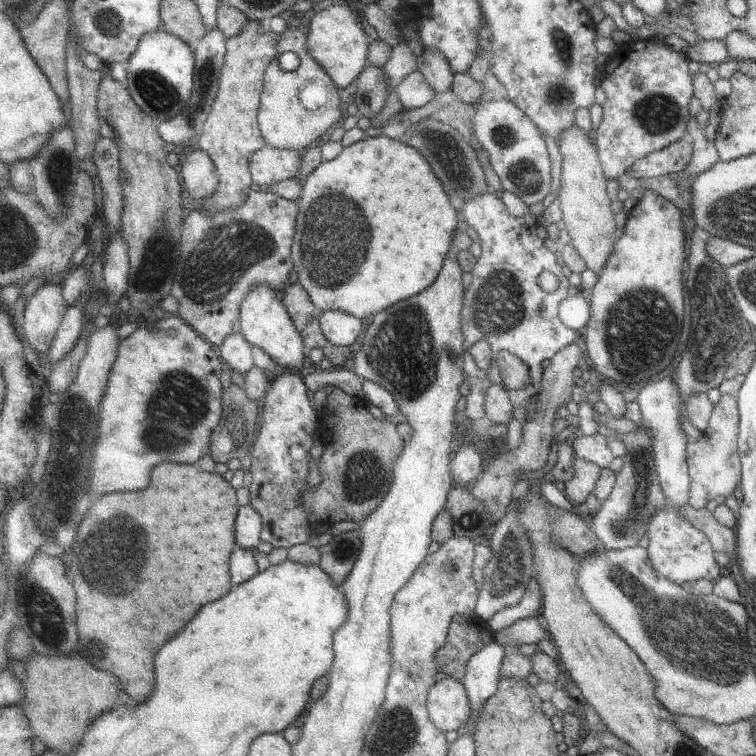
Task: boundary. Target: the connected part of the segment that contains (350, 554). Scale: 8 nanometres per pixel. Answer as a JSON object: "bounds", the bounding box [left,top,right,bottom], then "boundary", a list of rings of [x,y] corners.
{"bounds":[318,530,361,586],"boundary":[[[360,530],[334,535],[330,542],[319,548],[318,566],[330,574],[336,586],[343,586],[361,552]]]}

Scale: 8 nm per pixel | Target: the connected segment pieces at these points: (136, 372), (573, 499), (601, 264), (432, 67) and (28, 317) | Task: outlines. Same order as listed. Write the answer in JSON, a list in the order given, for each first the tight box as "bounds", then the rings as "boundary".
[{"bounds":[89,314,222,496],"boundary":[[[167,314],[160,321],[151,317],[121,342],[121,349],[109,380],[101,408],[101,428],[93,470],[89,474],[91,492],[104,496],[120,490],[146,490],[152,482],[152,470],[160,462],[194,464],[211,454],[210,442],[215,444],[220,426],[222,398],[222,362],[202,335],[176,314]]]},{"bounds":[564,457,601,504],"boundary":[[[575,457],[573,469],[573,477],[565,482],[564,496],[572,504],[582,504],[592,494],[601,468],[593,462]]]},{"bounds":[557,124,618,274],"boundary":[[[575,124],[573,128],[566,129],[562,142],[559,144],[560,154],[562,154],[561,178],[557,180],[557,196],[560,199],[560,206],[563,212],[565,228],[571,236],[572,246],[576,252],[586,262],[587,268],[600,274],[604,270],[618,240],[618,210],[614,210],[614,200],[616,193],[612,192],[613,181],[605,174],[605,167],[601,166],[600,152],[595,143],[590,139],[588,133],[584,133]]]},{"bounds":[417,52,453,92],"boundary":[[[422,52],[417,58],[417,71],[420,71],[436,92],[451,88],[453,74],[449,62],[438,53]]]},{"bounds":[24,280,72,356],"boundary":[[[48,280],[26,304],[24,332],[40,356],[50,356],[53,342],[72,306],[65,298],[64,287]]]}]

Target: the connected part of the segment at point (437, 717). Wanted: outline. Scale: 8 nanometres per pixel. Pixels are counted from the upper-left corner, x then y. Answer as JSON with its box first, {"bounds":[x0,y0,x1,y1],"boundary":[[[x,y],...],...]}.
{"bounds":[430,677,471,733],"boundary":[[[452,677],[438,680],[430,690],[430,714],[434,724],[445,733],[467,726],[471,718],[468,691],[464,683]]]}

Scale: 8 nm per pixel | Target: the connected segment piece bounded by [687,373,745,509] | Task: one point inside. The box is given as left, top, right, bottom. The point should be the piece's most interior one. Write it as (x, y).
(719, 473)

